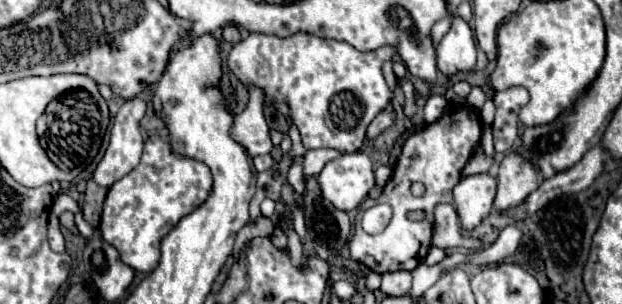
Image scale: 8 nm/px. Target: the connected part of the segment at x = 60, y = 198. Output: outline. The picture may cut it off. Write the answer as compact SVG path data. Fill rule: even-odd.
M58 194L51 206L50 212L54 215L54 206L65 206L65 209L69 209L72 213L76 214L82 212L79 204L73 200L68 194Z

